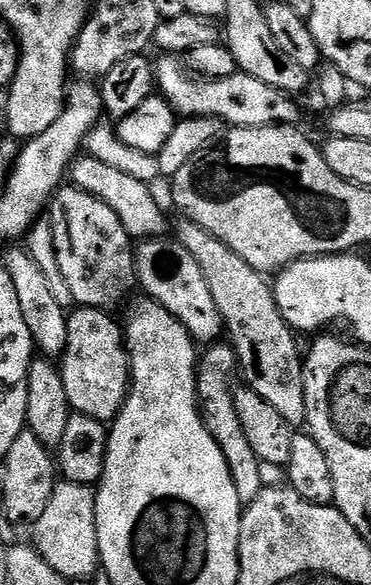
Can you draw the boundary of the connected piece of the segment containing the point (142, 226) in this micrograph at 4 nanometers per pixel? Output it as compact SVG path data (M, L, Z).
M82 155L75 160L74 164L68 170L68 177L73 188L88 191L93 197L98 197L116 215L120 215L120 223L124 231L132 239L162 239L167 236L166 233L166 213L162 210L160 202L154 198L154 193L149 184L140 179L132 179L132 175L124 175L119 170L107 167L100 163L100 159L89 155Z

